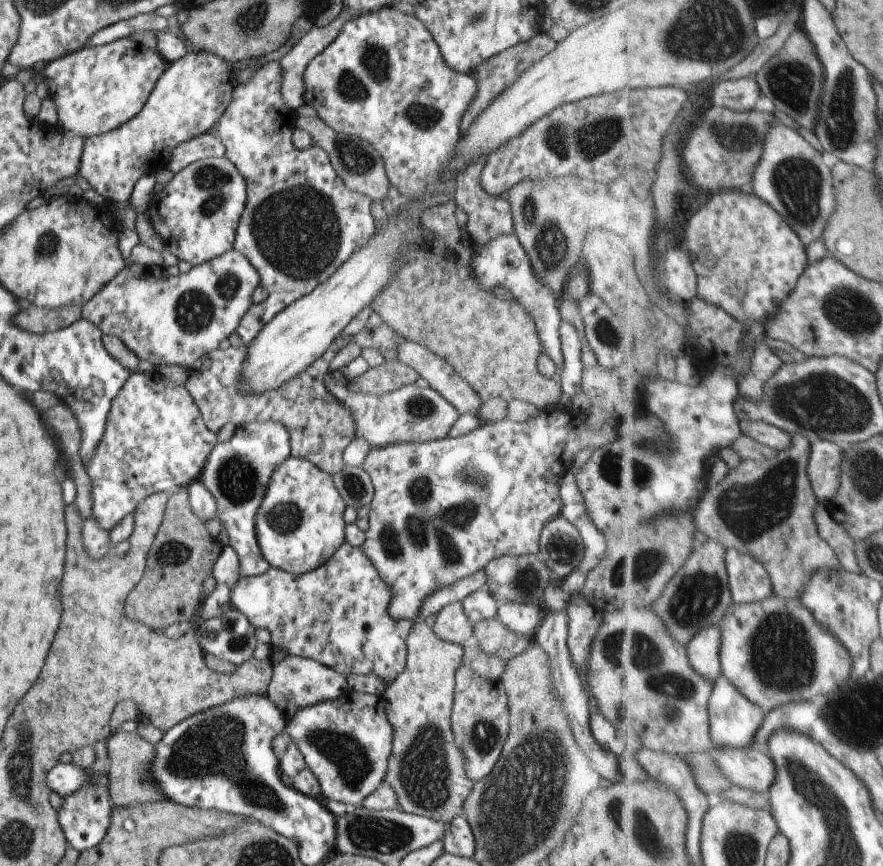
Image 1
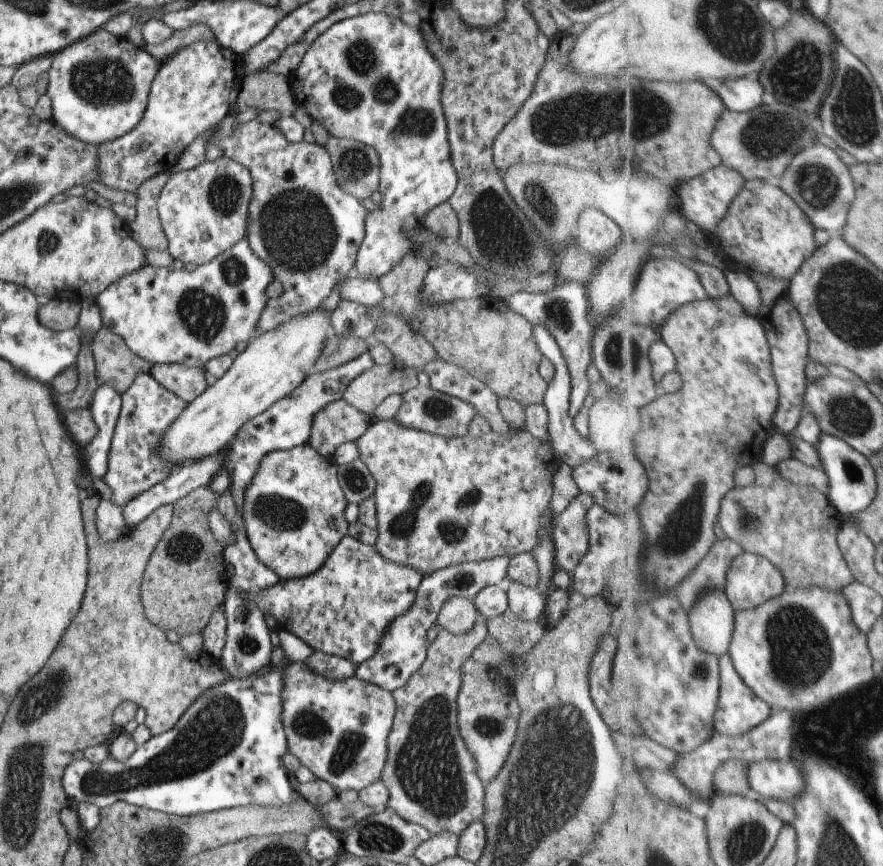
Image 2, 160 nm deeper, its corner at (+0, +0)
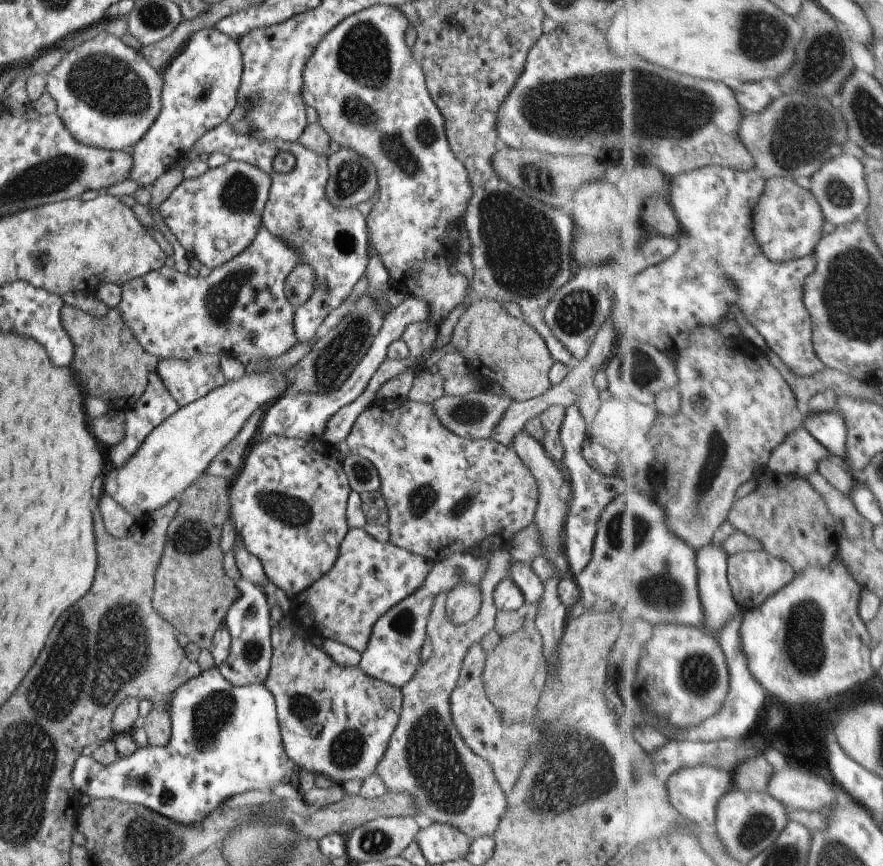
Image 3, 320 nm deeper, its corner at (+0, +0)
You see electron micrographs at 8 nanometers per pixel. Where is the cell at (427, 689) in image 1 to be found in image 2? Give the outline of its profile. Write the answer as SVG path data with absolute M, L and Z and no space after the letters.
M477 614L473 630L463 634L437 630L433 642L426 644L421 667L404 686L391 692L396 708L379 781L389 794L387 807L405 821L423 826L431 835L445 831L459 835L467 824L483 816L485 785L475 774L475 762L456 726L456 695L462 665L488 635L485 620Z

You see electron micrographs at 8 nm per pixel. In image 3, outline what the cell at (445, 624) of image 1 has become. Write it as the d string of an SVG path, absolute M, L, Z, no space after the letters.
M465 582L452 586L446 592L444 615L454 625L472 621L480 609L480 588L475 583Z

